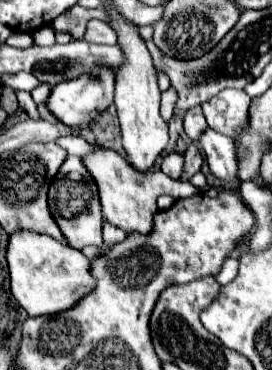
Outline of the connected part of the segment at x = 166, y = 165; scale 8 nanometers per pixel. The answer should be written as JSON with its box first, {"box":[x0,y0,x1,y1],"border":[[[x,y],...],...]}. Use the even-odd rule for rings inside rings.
{"box":[161,152,183,180],"border":[[[177,152],[167,154],[167,156],[163,158],[163,162],[161,162],[161,170],[163,170],[167,176],[179,180],[179,176],[181,176],[181,172],[183,172],[183,156],[177,154]]]}

